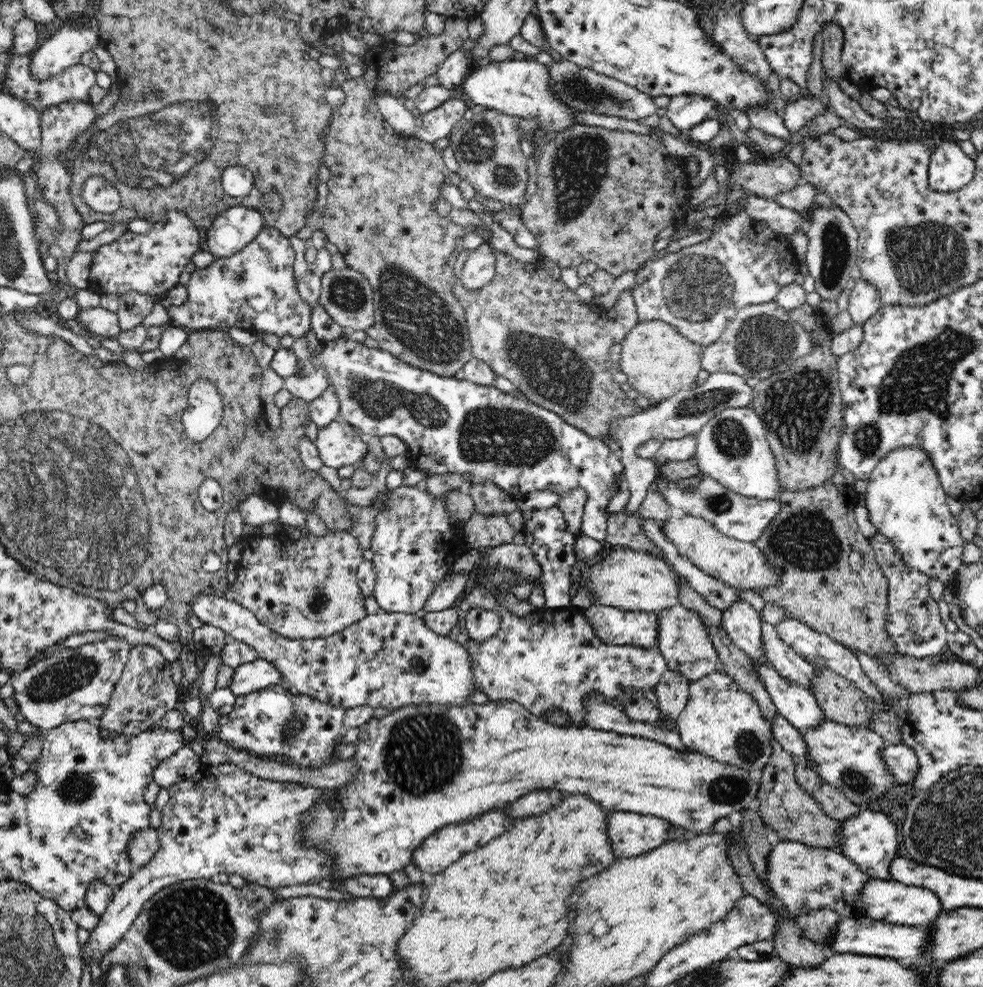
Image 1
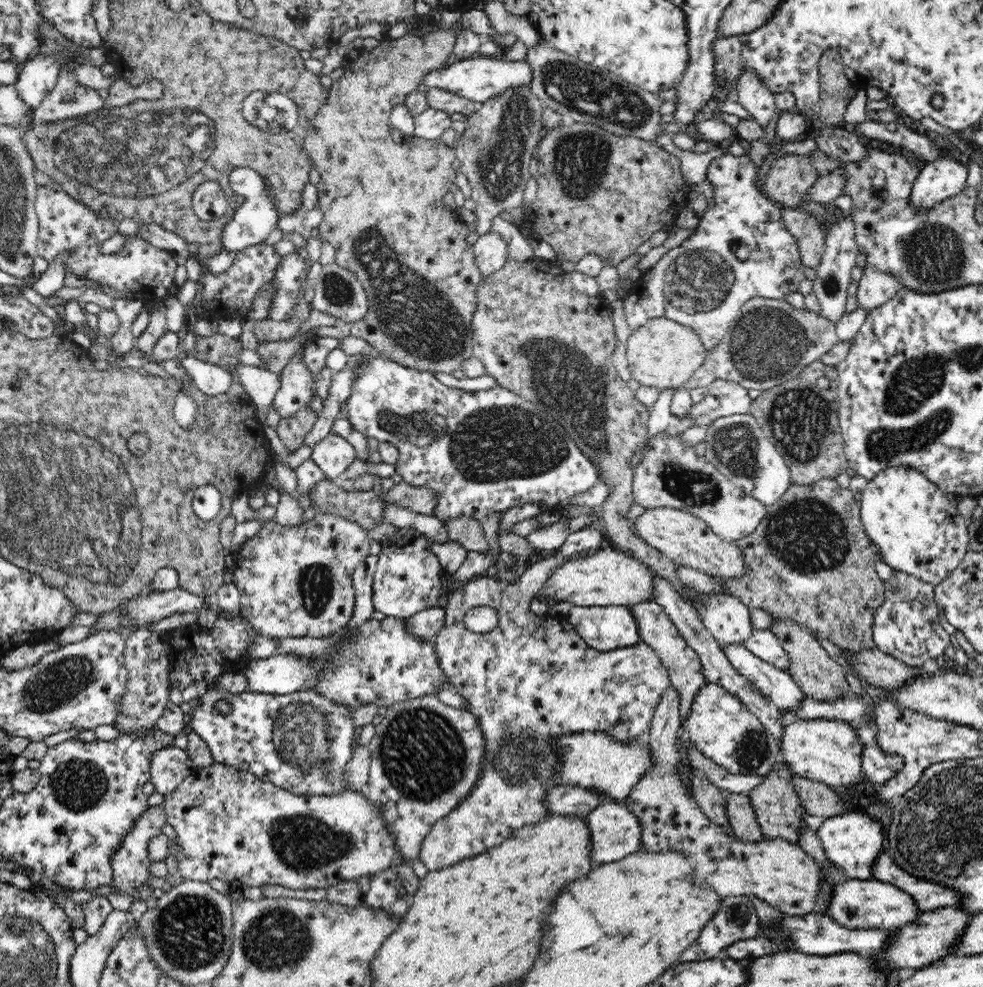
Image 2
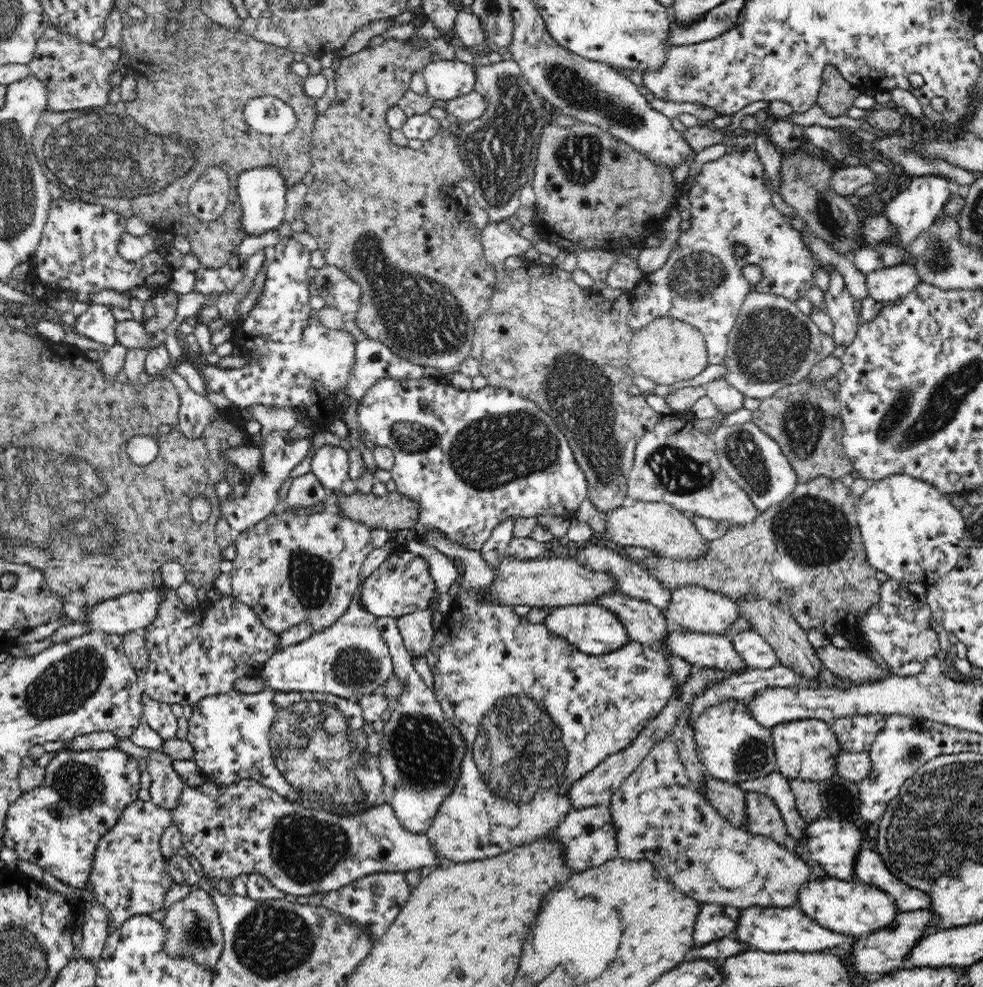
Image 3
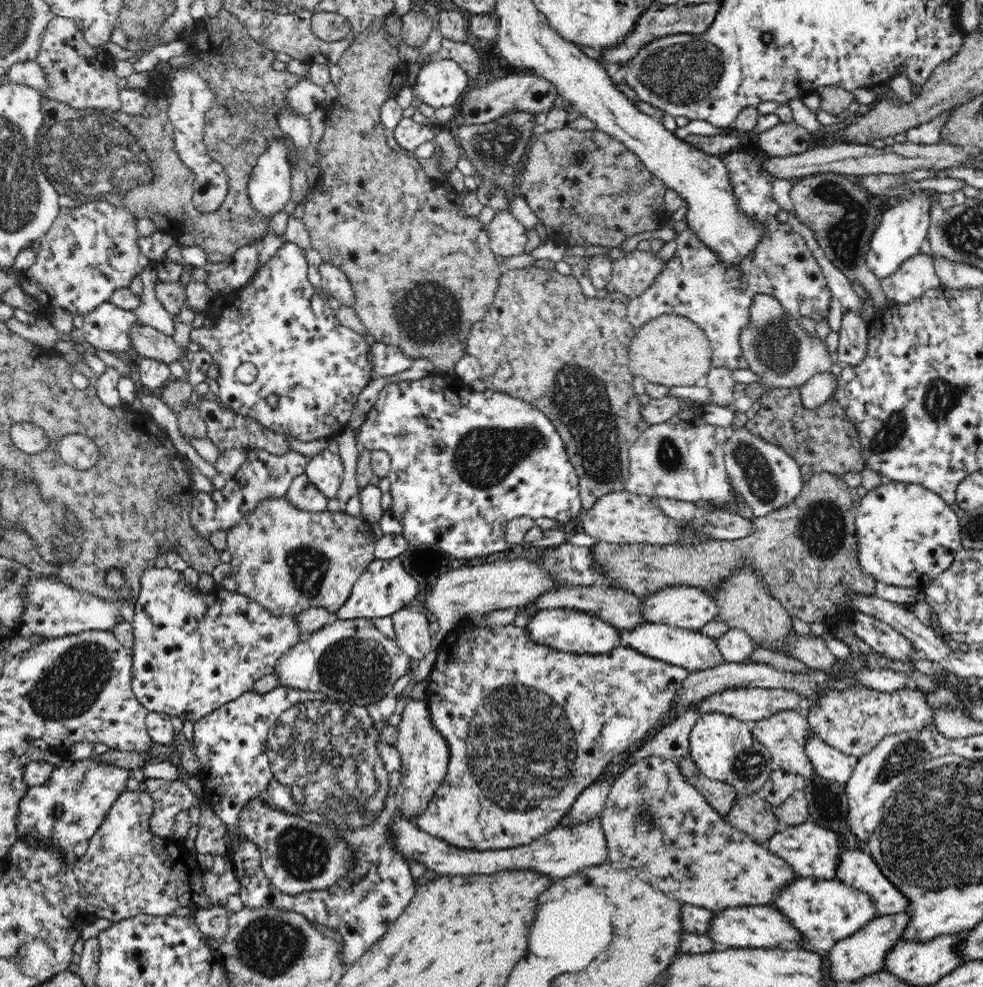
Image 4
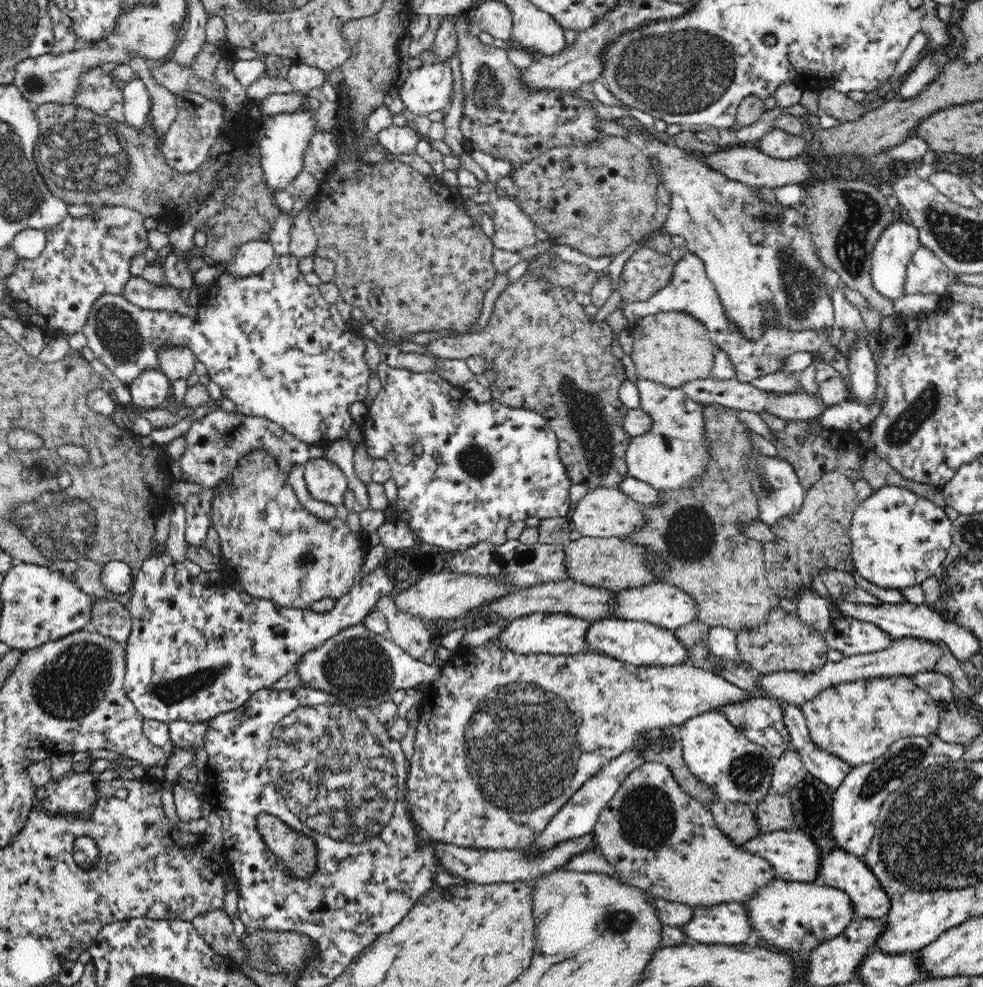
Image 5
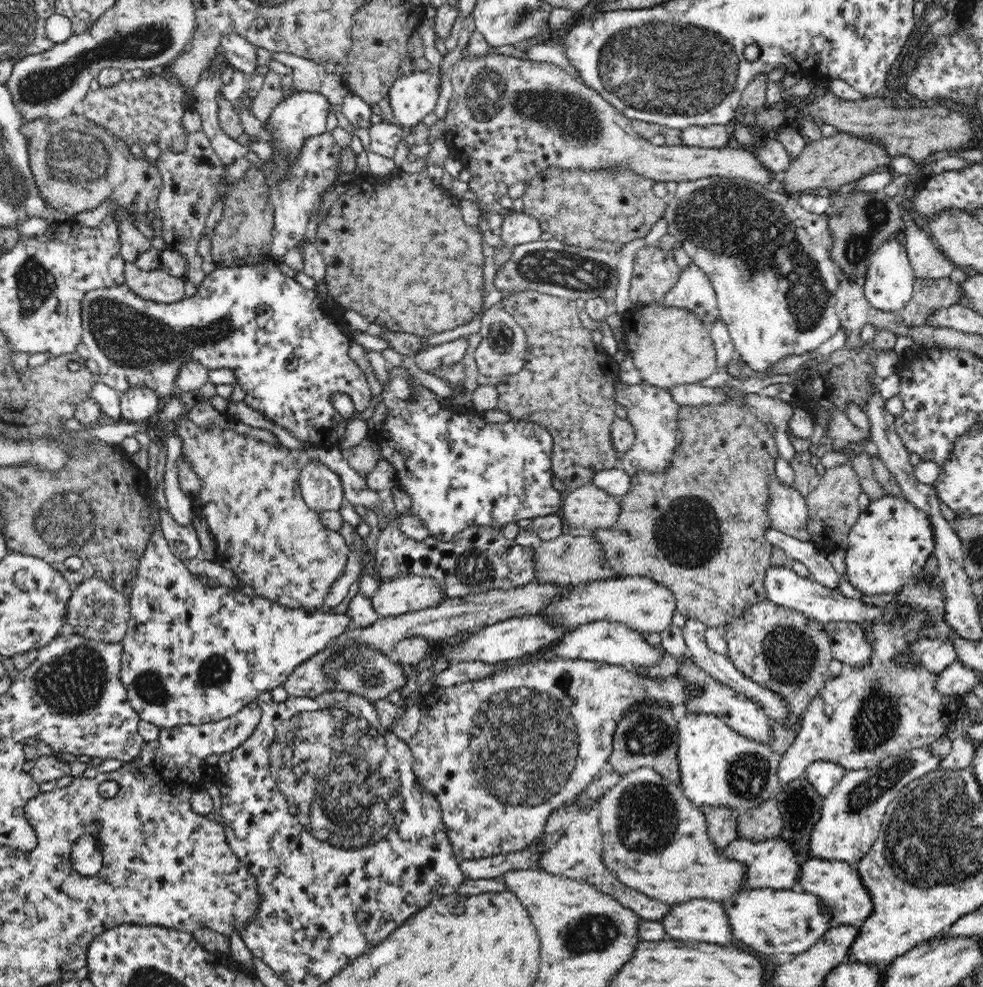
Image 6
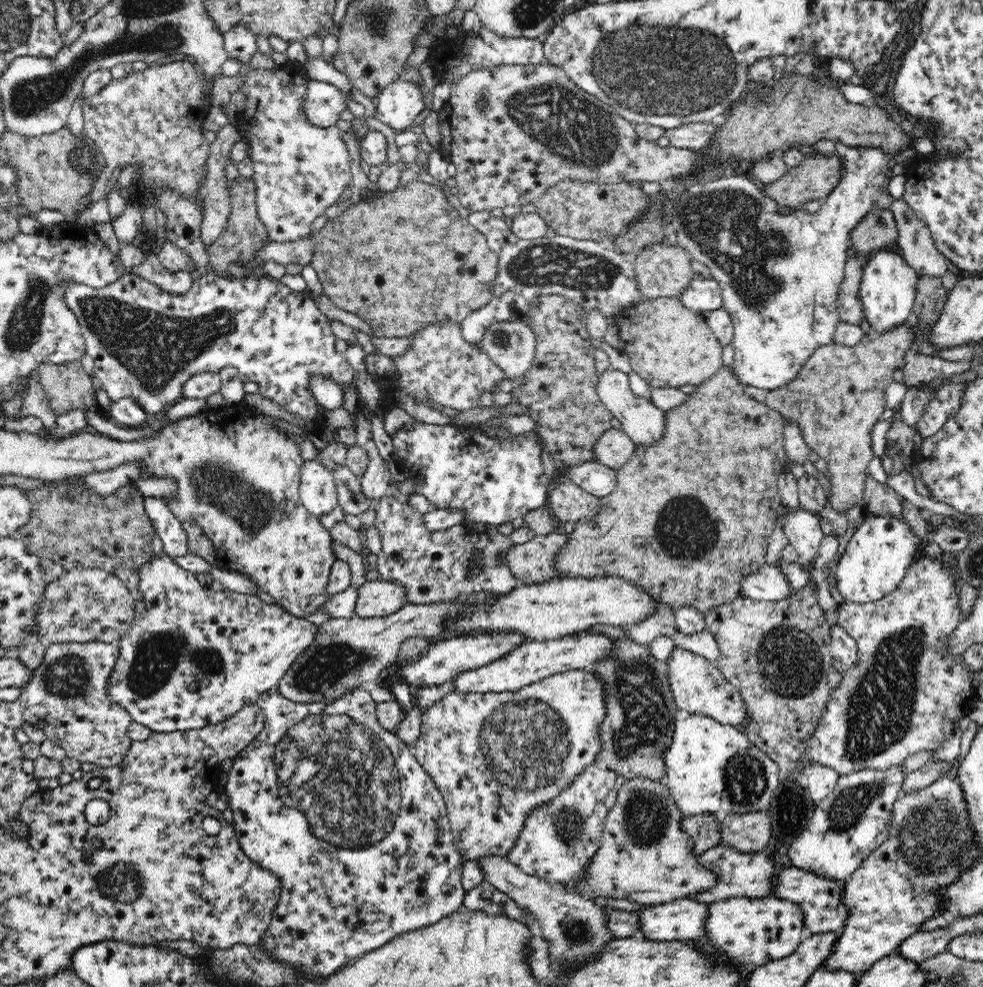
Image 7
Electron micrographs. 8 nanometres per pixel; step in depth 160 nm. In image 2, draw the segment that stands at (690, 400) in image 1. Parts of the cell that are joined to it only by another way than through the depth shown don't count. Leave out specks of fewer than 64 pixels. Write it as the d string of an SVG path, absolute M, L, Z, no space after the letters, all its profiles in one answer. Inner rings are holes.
M714 380L708 388L708 395L699 403L692 404L686 414L694 418L694 424L711 424L722 417L749 412L751 400L748 390L736 382Z

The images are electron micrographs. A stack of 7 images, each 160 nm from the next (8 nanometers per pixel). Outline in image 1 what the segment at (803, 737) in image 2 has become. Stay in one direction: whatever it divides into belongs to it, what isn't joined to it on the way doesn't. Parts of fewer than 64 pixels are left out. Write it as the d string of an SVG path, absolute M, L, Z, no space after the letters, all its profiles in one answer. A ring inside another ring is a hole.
M825 719L818 726L798 731L806 741L806 759L810 761L807 766L818 773L828 786L835 786L852 802L862 805L872 802L898 784L880 759L879 752L885 746L884 740L867 726L846 726Z

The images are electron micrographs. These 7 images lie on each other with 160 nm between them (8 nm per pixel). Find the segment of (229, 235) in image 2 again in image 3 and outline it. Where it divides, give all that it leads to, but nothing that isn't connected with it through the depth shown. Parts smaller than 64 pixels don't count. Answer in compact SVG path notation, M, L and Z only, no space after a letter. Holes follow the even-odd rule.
M274 166L251 169L240 174L237 180L237 191L240 196L243 217L241 220L244 231L248 235L267 233L278 229L285 219L287 188L284 176Z

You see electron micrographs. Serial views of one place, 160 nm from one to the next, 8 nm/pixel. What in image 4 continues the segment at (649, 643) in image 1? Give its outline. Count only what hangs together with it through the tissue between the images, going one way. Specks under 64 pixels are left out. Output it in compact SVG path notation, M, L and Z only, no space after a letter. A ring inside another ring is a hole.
M564 609L533 610L530 612L530 618L524 628L531 642L560 652L602 654L608 650L621 647L619 630L590 613Z

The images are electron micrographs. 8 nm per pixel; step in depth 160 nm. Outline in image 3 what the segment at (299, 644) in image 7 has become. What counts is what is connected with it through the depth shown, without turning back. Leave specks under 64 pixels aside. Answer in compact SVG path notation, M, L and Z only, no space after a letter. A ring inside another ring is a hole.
M393 552L375 571L372 572L360 586L361 608L377 617L392 617L411 614L418 610L425 610L432 605L435 581L429 571L427 559L421 555L405 552ZM161 584L157 591L161 600L156 618L152 618L152 622L148 622L148 626L144 626L140 631L145 641L146 666L137 672L137 680L144 697L169 706L176 704L194 708L207 696L228 694L234 689L234 683L239 678L257 675L270 657L283 649L280 645L282 636L264 626L256 611L233 595L224 595L198 607L186 607L184 602L180 601L176 589Z

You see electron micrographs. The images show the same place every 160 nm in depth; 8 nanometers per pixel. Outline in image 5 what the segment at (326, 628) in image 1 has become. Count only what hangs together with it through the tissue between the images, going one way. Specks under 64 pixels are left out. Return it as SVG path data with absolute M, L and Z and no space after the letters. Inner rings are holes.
M252 448L248 454L242 454L236 462L236 466L230 470L230 474L226 474L218 484L216 484L216 494L212 496L212 516L211 524L217 530L220 537L220 557L223 561L223 566L238 576L240 585L244 587L244 591L251 596L268 599L275 602L276 605L291 607L292 609L311 609L311 607L320 600L326 598L340 599L344 594L347 594L356 584L356 577L360 572L360 567L364 564L364 559L369 551L369 543L367 542L367 533L356 534L350 531L347 523L340 521L338 518L331 519L326 522L324 519L318 518L309 510L306 510L299 501L297 494L289 482L288 472L280 470L276 463L276 456L272 456L263 448Z

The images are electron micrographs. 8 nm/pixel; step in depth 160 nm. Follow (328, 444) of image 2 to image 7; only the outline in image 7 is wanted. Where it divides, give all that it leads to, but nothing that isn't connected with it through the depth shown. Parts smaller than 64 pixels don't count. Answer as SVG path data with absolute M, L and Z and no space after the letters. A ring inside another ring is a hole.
M304 461L299 475L299 500L312 516L322 516L339 505L333 472L321 462Z

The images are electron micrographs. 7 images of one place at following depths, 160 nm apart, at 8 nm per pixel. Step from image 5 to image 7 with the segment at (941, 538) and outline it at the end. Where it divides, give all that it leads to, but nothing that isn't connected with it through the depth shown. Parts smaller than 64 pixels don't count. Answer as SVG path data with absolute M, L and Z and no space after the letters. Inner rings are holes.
M894 517L865 518L836 562L836 587L845 603L868 604L891 595L921 554L919 537L906 521Z

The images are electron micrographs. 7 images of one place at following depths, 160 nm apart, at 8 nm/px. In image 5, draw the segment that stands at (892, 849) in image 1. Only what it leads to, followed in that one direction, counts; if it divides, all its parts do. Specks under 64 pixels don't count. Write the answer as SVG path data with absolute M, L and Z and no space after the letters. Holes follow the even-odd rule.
M793 828L777 830L771 833L761 833L748 842L740 845L744 851L764 858L772 865L774 880L784 880L786 882L816 882L818 870L820 870L820 859L822 852L818 852L812 838L808 838L806 833Z

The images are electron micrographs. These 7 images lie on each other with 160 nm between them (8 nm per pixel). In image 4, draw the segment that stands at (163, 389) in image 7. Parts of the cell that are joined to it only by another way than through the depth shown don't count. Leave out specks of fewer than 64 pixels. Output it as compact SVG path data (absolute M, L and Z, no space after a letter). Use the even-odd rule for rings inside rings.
M284 244L258 268L245 286L230 293L236 298L218 310L216 321L190 330L189 342L198 344L200 350L212 357L211 363L218 367L219 402L238 415L259 420L274 432L307 443L333 438L347 426L360 392L371 382L373 369L366 359L368 345L364 336L342 325L336 319L337 310L322 299L308 281L310 266L304 257L305 251L296 244ZM110 300L103 302L83 318L86 346L120 356L134 368L139 357L129 330L136 325L140 322L133 310L124 310ZM242 362L252 362L258 368L258 377L253 384L241 384L237 380L236 368ZM271 394L277 396L275 406L266 401Z

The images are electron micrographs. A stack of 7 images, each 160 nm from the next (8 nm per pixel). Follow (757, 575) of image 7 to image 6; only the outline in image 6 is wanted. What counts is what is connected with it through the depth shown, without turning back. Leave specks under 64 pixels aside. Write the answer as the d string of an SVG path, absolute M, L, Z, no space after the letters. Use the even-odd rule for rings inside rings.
M790 566L771 568L766 571L764 587L766 589L766 595L768 601L778 604L782 607L795 609L800 611L801 614L808 618L813 618L818 622L831 623L831 622L872 622L872 620L887 620L890 622L890 618L894 618L895 615L904 617L907 614L907 608L893 608L889 603L884 608L878 608L878 606L868 606L868 604L862 604L858 599L845 598L841 596L835 589L825 588L818 582L813 581L810 577L800 577L796 572L792 571Z

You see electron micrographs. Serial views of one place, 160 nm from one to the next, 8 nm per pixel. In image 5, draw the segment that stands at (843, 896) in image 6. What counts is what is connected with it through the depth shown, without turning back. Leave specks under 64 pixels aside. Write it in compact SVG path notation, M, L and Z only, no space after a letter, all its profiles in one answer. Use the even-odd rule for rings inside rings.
M837 849L836 851L823 853L816 882L844 891L848 895L850 905L852 905L854 920L874 919L874 921L880 921L888 912L890 901L888 901L888 895L884 894L880 881L868 869L862 858L853 856L848 852Z

